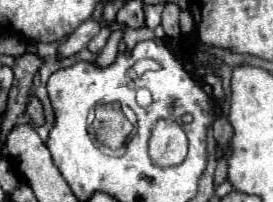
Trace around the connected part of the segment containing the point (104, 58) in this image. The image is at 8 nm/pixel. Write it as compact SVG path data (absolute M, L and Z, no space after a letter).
M113 32L109 36L105 48L99 52L99 56L97 56L97 60L93 64L99 66L99 68L105 68L105 66L113 64L113 60L117 58L117 44L119 44L119 40L121 40L121 32Z

